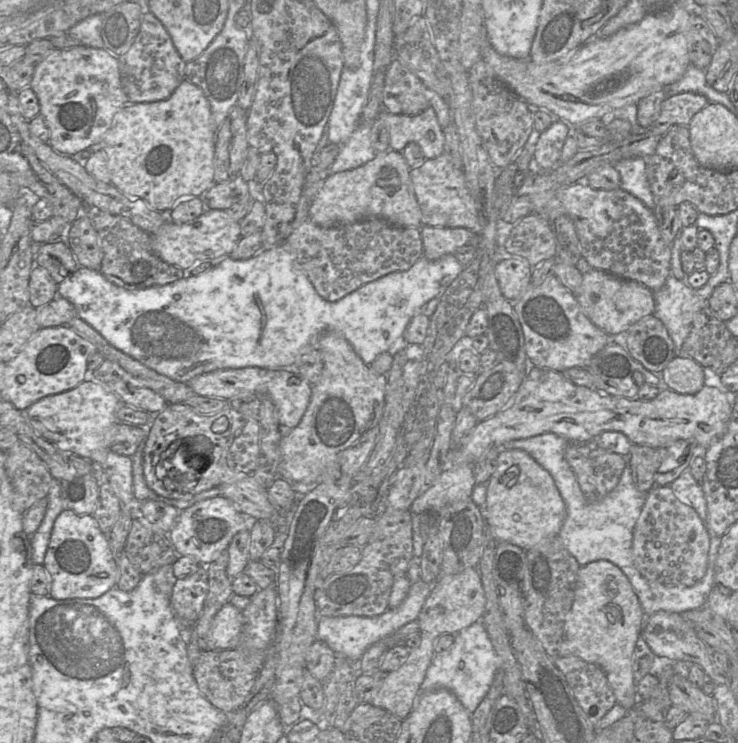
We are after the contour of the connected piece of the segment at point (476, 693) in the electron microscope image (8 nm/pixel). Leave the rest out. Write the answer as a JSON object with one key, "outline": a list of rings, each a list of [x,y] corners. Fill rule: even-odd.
{"outline":[[[477,621],[456,633],[454,642],[448,650],[434,655],[421,684],[420,694],[447,689],[472,714],[487,695],[498,669],[500,669],[499,658],[489,635],[482,622]],[[460,662],[464,663],[462,669],[459,668]]]}

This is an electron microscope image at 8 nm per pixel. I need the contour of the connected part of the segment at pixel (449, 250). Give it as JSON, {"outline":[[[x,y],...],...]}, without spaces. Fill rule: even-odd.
{"outline":[[[422,225],[420,234],[423,256],[434,261],[446,254],[454,254],[461,246],[472,243],[474,234],[466,228],[432,227]]]}

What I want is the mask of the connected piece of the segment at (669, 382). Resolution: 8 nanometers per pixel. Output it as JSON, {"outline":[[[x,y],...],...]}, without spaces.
{"outline":[[[687,355],[675,356],[662,371],[666,388],[679,394],[692,395],[705,385],[708,369],[704,369]]]}

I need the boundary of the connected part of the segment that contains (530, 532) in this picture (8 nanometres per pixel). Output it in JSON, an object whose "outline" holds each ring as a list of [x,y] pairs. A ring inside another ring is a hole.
{"outline":[[[501,449],[496,468],[487,483],[484,521],[497,542],[508,542],[528,551],[544,540],[558,536],[566,517],[565,503],[553,478],[527,452],[521,449]]]}

